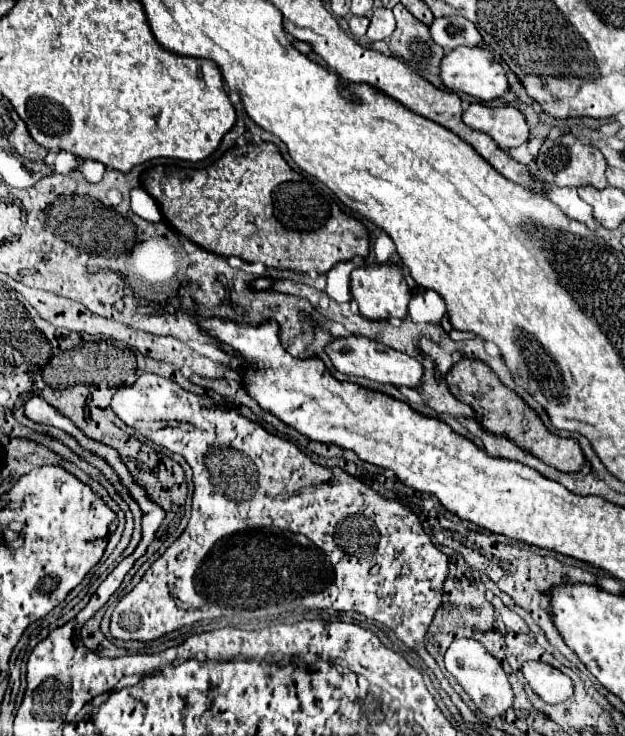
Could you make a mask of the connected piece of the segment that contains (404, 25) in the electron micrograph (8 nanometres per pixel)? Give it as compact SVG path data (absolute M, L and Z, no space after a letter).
M400 2L392 8L392 12L394 12L396 22L398 22L396 32L392 34L392 38L390 38L390 42L388 42L392 56L400 58L404 64L408 64L408 68L412 68L416 74L420 74L422 78L426 78L426 80L432 82L434 86L444 88L444 86L440 84L440 60L444 58L444 50L432 40L428 26L422 24L420 20L416 20Z

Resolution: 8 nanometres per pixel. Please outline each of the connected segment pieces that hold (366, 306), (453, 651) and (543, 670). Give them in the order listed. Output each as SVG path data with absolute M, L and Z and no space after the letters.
M394 262L370 264L370 266L356 268L352 272L350 292L352 292L352 298L358 302L358 310L364 318L370 318L370 320L390 320L390 318L404 320L408 316L408 302L412 300L412 292L404 280L402 268Z
M462 638L450 644L450 648L444 654L444 664L446 670L458 680L458 684L466 690L466 694L472 698L476 708L486 716L486 718L496 718L502 716L508 708L512 708L514 702L514 692L508 682L508 676L502 668L502 664L484 648L484 644L472 640L472 638Z
M528 662L522 672L530 688L548 704L560 704L572 696L572 680L550 664Z

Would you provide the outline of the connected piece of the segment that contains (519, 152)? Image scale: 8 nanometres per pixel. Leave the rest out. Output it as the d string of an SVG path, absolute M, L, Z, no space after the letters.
M522 144L522 146L516 146L516 148L512 148L512 150L508 152L508 156L510 156L510 158L514 158L516 162L524 164L524 166L528 166L528 164L532 162L532 154L528 152L526 144Z

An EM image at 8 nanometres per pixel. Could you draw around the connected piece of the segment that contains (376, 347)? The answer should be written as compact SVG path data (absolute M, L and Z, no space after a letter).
M336 338L332 344L326 346L326 352L334 364L334 368L342 374L348 376L362 376L380 384L392 384L392 386L406 386L406 388L420 388L422 386L422 376L424 368L422 364L398 350L392 350L380 342L368 340L368 338Z

